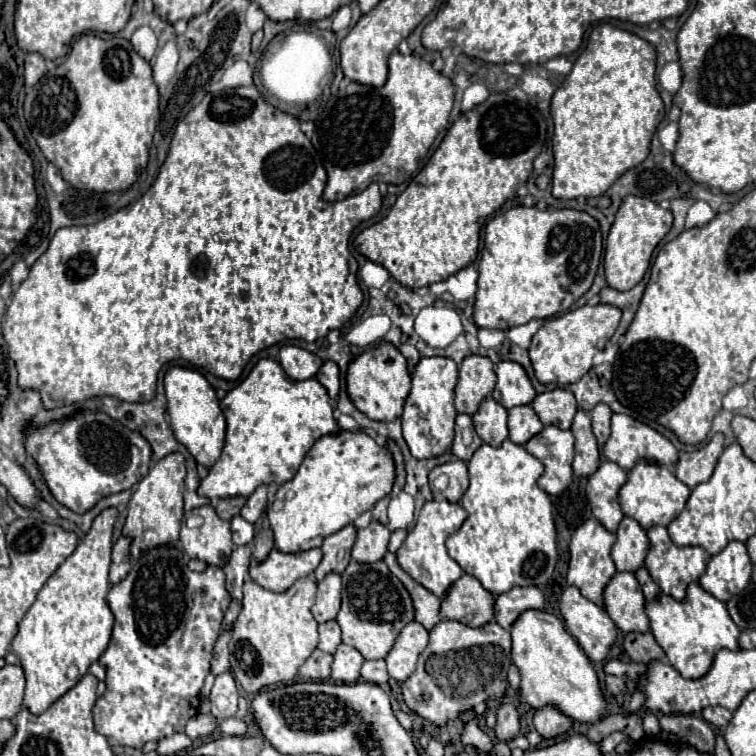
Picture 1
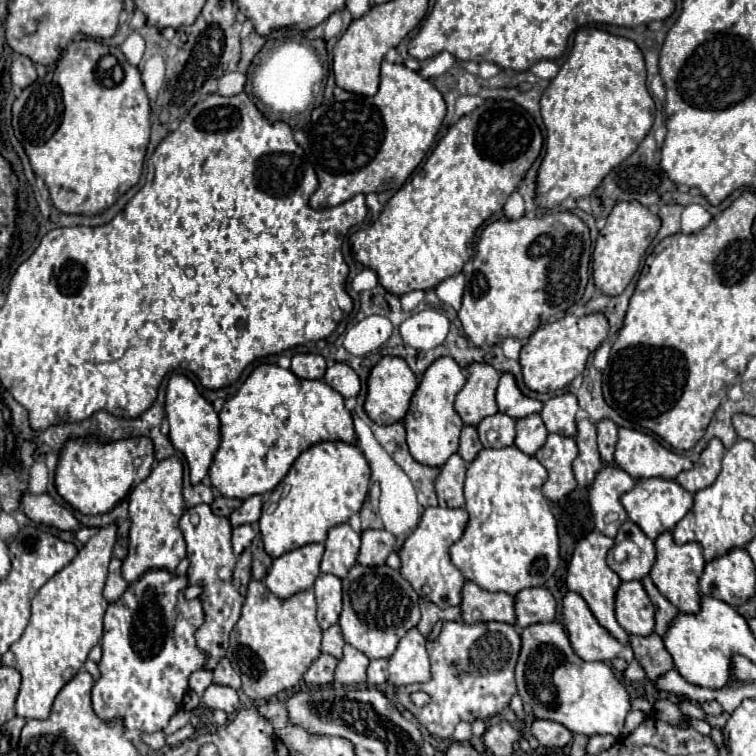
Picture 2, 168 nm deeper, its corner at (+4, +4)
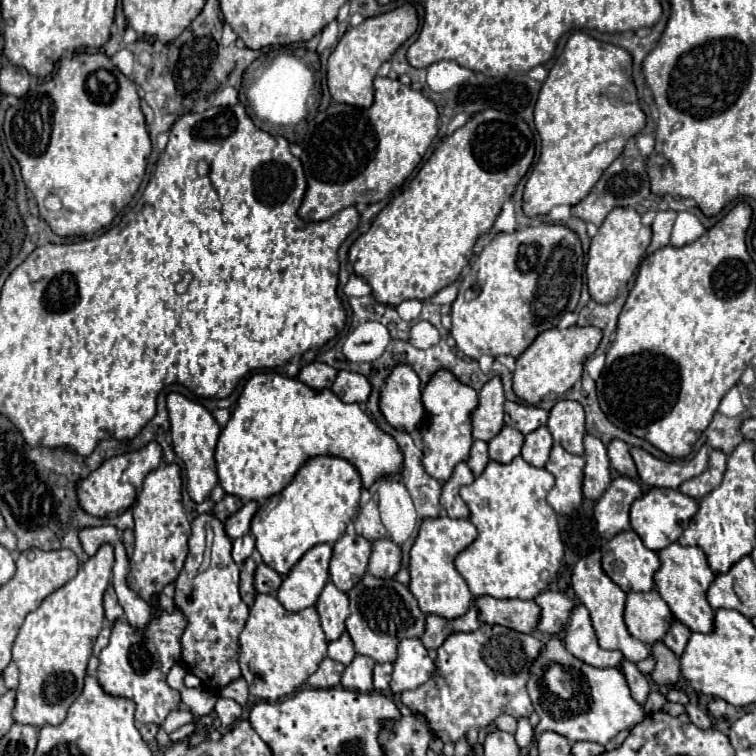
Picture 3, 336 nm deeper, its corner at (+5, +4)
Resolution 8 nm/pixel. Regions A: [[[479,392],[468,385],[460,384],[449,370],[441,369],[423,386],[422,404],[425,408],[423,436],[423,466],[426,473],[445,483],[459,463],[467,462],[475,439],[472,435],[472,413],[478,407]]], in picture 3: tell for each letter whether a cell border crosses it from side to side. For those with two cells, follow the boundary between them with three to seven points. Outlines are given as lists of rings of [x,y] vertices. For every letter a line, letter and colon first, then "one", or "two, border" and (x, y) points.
A: one

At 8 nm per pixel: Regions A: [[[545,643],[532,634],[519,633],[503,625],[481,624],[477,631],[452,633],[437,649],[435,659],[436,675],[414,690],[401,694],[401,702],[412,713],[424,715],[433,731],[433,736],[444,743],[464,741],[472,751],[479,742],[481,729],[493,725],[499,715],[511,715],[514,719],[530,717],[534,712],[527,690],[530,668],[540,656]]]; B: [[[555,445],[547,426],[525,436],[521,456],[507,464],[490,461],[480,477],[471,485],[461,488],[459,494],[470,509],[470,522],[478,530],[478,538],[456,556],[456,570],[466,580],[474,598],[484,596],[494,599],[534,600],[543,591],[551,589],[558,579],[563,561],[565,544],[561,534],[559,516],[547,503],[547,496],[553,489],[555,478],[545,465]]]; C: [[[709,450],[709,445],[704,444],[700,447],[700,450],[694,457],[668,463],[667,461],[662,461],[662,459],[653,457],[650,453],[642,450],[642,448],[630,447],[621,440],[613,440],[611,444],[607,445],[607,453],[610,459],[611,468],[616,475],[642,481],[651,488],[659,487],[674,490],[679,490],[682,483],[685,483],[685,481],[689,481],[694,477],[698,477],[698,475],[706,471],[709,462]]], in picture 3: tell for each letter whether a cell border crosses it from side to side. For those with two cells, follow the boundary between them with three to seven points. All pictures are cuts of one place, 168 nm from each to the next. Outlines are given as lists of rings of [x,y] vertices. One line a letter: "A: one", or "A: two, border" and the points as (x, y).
A: one
B: two, border (520, 456), (530, 464), (544, 468)
C: two, border (631, 447), (629, 453), (633, 458), (639, 480)

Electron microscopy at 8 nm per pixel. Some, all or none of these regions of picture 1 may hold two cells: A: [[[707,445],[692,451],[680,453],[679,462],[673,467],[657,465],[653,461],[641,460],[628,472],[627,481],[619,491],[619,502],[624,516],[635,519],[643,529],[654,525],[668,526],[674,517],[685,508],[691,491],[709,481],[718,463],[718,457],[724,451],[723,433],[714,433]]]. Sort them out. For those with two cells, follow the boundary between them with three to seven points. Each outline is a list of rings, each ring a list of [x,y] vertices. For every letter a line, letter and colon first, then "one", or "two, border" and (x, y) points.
A: two, border (673, 467), (673, 473), (692, 489)

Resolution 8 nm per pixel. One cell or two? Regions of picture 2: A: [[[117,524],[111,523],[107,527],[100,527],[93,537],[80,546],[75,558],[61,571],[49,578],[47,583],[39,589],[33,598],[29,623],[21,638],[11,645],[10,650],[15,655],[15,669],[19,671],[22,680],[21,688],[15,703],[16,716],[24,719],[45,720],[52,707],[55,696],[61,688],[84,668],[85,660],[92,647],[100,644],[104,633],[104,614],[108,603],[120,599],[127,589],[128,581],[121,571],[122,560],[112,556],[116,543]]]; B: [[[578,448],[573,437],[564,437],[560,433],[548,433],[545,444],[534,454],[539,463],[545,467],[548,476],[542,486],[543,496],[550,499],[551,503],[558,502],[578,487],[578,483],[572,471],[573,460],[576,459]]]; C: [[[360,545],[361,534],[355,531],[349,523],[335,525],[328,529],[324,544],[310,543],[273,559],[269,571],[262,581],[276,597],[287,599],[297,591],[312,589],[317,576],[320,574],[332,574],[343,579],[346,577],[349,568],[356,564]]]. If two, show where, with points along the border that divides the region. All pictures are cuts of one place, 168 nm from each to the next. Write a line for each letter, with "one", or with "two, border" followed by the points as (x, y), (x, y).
A: two, border (112, 556), (108, 563), (107, 576), (102, 591), (102, 596), (108, 602)
B: one
C: two, border (324, 544), (324, 551), (319, 563), (320, 573)

